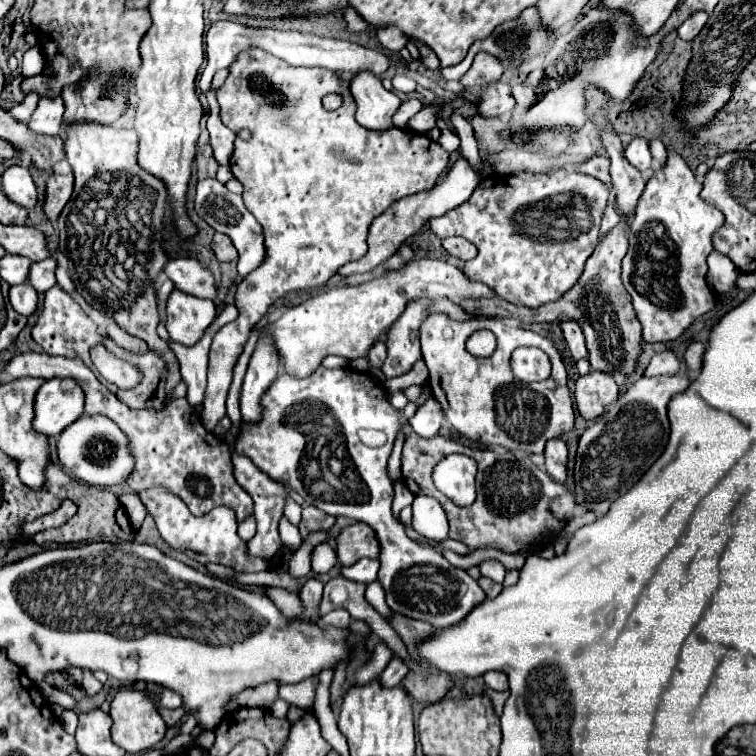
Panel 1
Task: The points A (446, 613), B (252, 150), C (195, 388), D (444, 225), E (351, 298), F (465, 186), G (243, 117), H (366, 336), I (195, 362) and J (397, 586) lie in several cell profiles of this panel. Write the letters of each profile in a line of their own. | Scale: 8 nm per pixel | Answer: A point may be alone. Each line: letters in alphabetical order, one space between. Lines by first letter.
A J
B G
C I
D
E H
F

